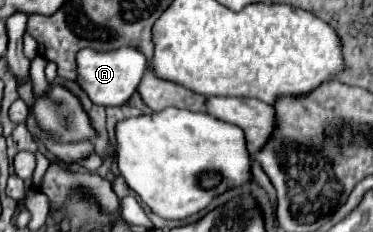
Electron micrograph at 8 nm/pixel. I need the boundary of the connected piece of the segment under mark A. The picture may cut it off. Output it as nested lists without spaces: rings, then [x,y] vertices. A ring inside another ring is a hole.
[[[82,48],[76,52],[76,68],[78,68],[76,82],[82,86],[82,90],[88,94],[88,98],[94,104],[122,106],[136,92],[138,82],[142,80],[142,74],[144,74],[144,62],[146,62],[146,56],[134,48],[118,48],[110,52]]]

